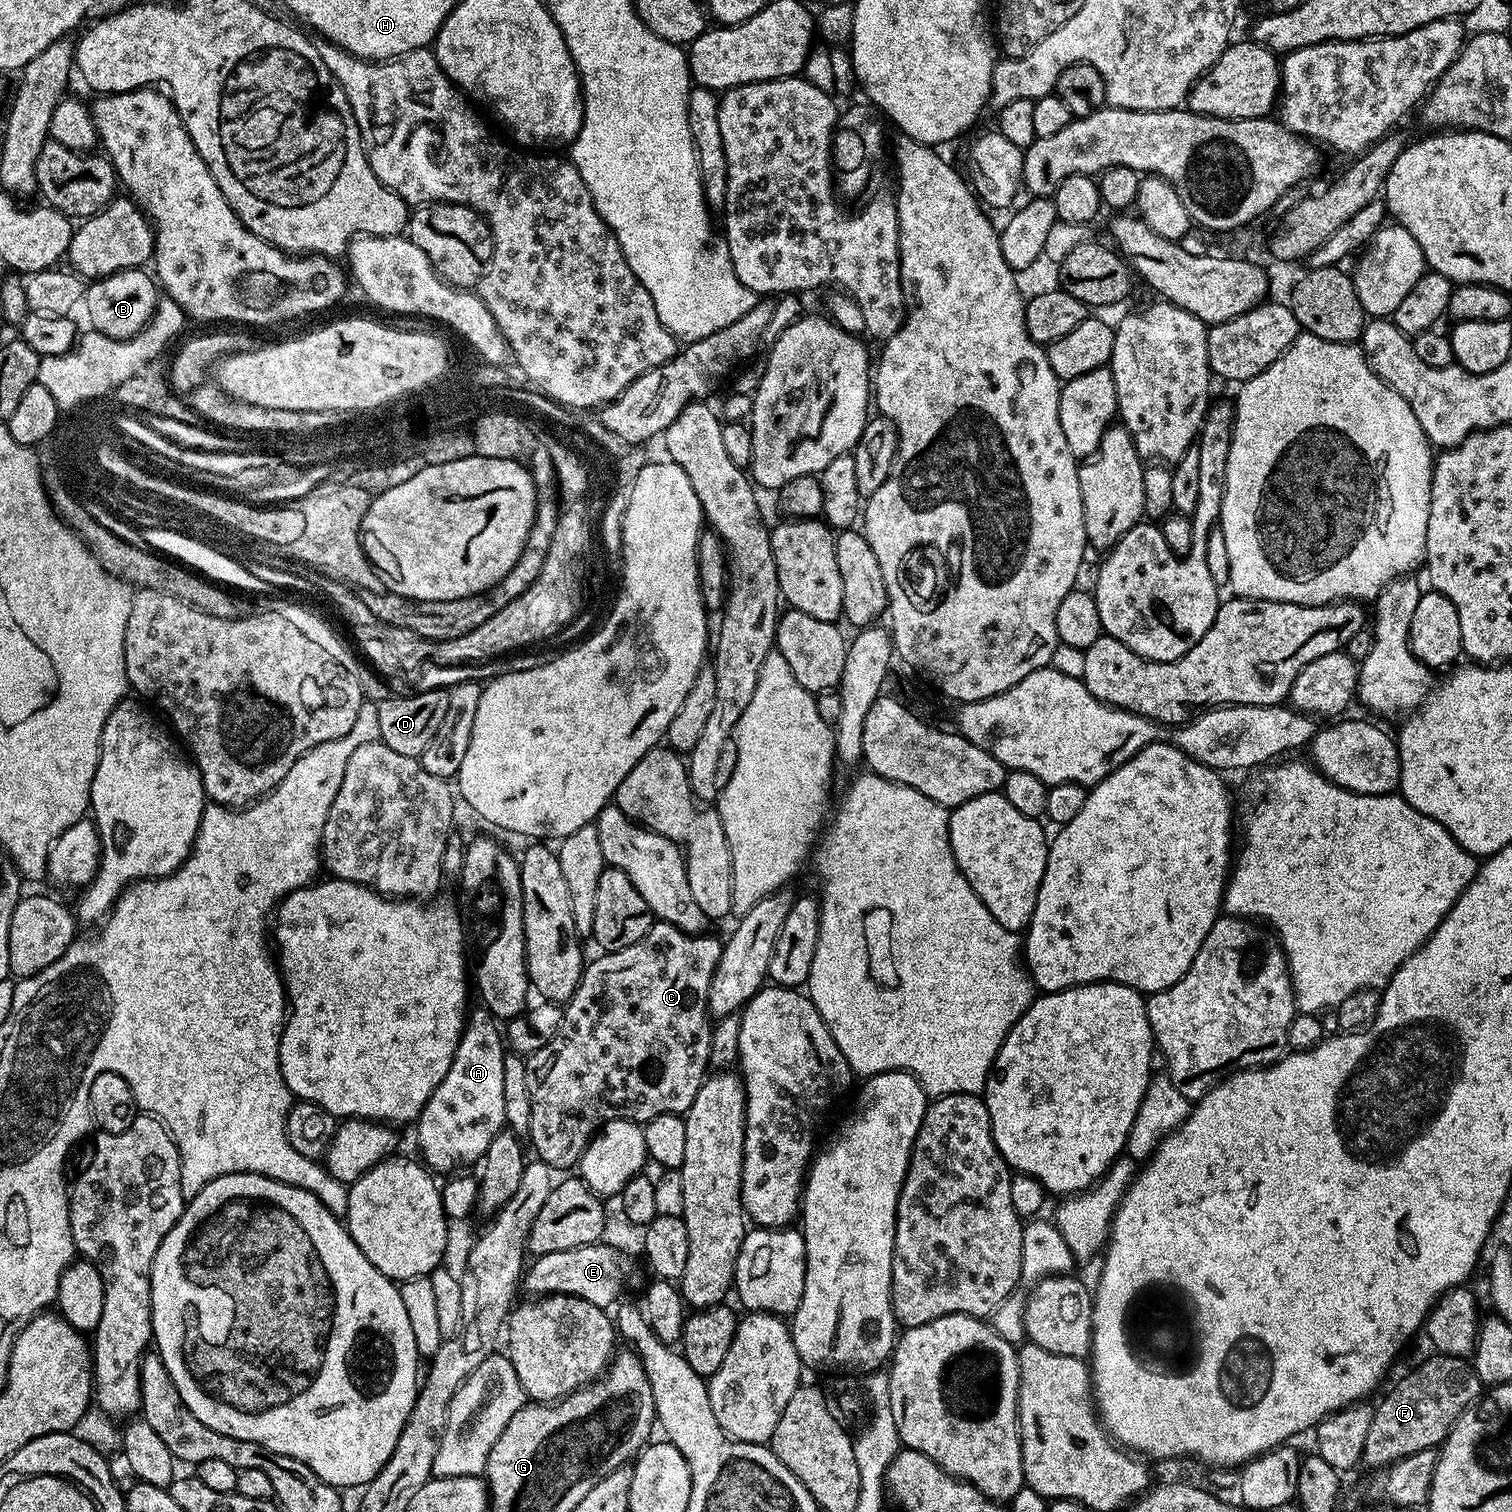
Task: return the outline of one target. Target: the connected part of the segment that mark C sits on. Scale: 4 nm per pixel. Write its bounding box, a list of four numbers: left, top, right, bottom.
[526,922,721,1170]

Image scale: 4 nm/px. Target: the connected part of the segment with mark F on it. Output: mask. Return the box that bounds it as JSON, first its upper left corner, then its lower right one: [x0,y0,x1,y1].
[1362,1354,1482,1470]

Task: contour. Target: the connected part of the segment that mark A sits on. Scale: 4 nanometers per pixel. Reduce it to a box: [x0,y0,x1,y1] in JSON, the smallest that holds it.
[415,1006,506,1174]

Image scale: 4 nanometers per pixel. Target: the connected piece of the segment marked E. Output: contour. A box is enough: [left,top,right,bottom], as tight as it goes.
[522,1243,632,1309]

